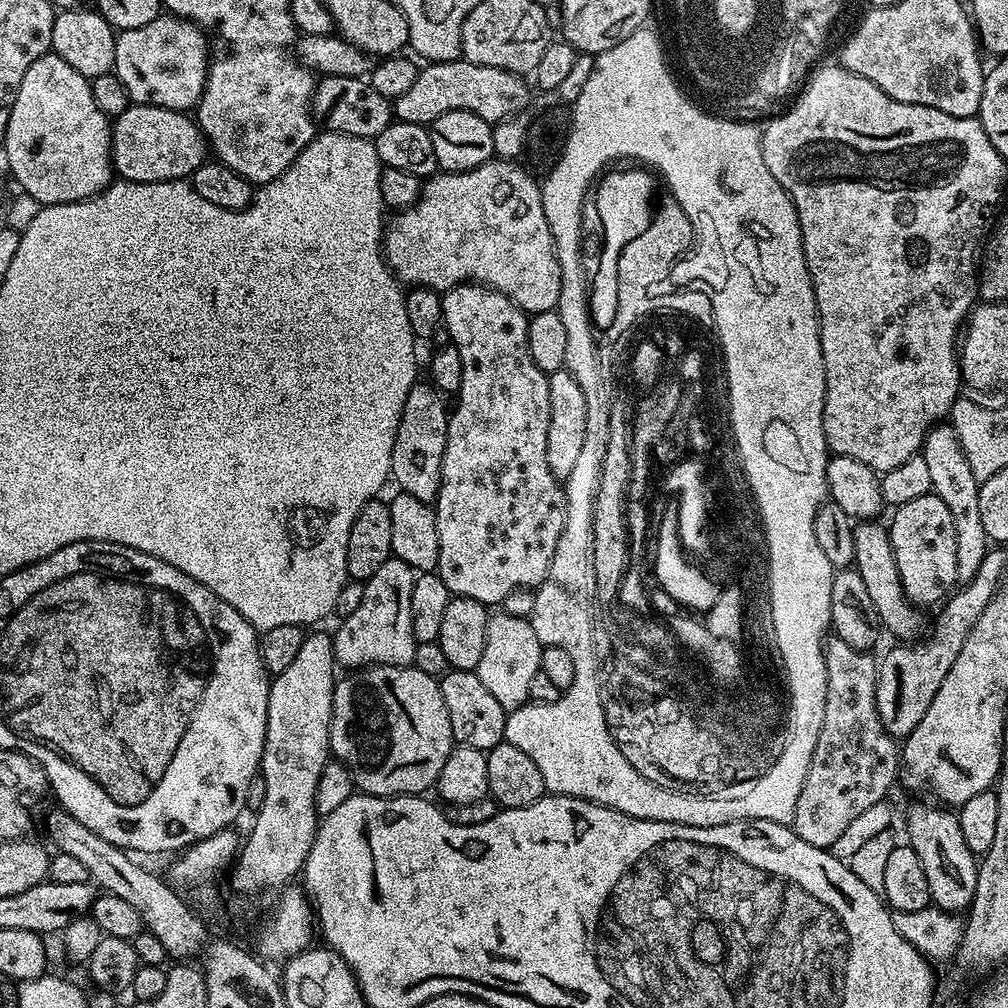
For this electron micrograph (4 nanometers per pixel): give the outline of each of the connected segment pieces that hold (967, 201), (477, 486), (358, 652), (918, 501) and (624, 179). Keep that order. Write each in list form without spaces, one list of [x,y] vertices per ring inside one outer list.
[[[828,64],[818,70],[816,68],[807,77],[808,85],[801,90],[800,97],[781,116],[763,125],[760,145],[762,158],[766,158],[766,170],[774,174],[778,186],[782,186],[782,190],[791,198],[798,214],[800,232],[804,236],[802,255],[806,258],[812,289],[816,295],[816,313],[820,316],[820,341],[824,359],[824,439],[835,455],[849,456],[870,466],[876,473],[883,474],[894,470],[894,466],[902,466],[902,462],[921,451],[928,429],[951,413],[952,403],[961,395],[958,333],[978,296],[978,249],[997,211],[996,203],[1004,192],[1006,160],[998,154],[998,150],[994,150],[990,138],[986,138],[986,130],[980,125],[979,119],[951,116],[930,106],[896,100],[865,76],[859,76],[857,72],[836,64]]]
[[[465,282],[457,284],[455,288],[447,289],[442,296],[442,324],[448,327],[448,336],[451,347],[458,350],[458,358],[462,358],[462,382],[460,390],[455,397],[456,409],[451,409],[448,418],[448,437],[446,450],[442,458],[440,471],[440,489],[434,501],[436,514],[436,529],[438,530],[438,562],[436,572],[446,582],[449,593],[453,597],[465,596],[476,599],[478,603],[492,606],[499,600],[507,598],[511,592],[519,588],[535,590],[548,576],[548,567],[554,558],[554,550],[558,546],[558,538],[564,529],[566,506],[564,505],[564,489],[561,481],[550,470],[550,462],[546,462],[546,434],[550,426],[550,390],[548,389],[548,376],[534,362],[528,353],[528,321],[529,317],[521,312],[511,300],[483,284]]]
[[[389,558],[378,566],[369,580],[363,581],[362,602],[354,614],[339,621],[340,629],[332,636],[337,665],[359,670],[377,664],[407,668],[416,658],[416,639],[412,633],[410,594],[414,592],[417,573],[406,562]]]
[[[934,494],[914,498],[914,502],[906,502],[895,509],[892,524],[887,529],[891,555],[896,557],[896,569],[900,575],[900,587],[904,594],[916,604],[939,605],[953,591],[956,579],[956,531],[954,518],[946,502]]]
[[[637,168],[638,170],[618,169],[605,173],[600,178],[602,180],[596,190],[596,214],[602,224],[604,249],[600,252],[594,276],[591,275],[590,278],[588,313],[593,327],[602,332],[609,331],[619,310],[622,281],[622,269],[618,266],[620,250],[627,242],[646,230],[652,215],[652,206],[650,208],[654,192],[654,182],[650,176],[652,174],[642,168]]]

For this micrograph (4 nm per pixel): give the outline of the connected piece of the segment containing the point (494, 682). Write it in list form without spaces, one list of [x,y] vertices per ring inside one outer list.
[[[494,613],[488,619],[485,646],[476,673],[479,681],[506,712],[523,707],[528,701],[530,681],[540,671],[544,646],[533,632],[529,619]]]

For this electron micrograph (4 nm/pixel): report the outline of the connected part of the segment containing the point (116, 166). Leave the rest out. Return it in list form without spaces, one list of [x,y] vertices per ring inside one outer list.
[[[132,104],[115,117],[110,128],[110,157],[115,175],[122,180],[133,180],[139,184],[184,180],[191,177],[194,169],[206,160],[206,141],[195,119],[174,108],[160,108],[156,104]]]

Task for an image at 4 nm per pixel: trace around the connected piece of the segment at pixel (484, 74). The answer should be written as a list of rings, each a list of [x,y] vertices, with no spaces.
[[[463,58],[428,62],[417,71],[414,86],[394,101],[394,116],[405,124],[429,126],[447,111],[469,111],[486,121],[499,122],[521,111],[520,80],[519,75]]]

